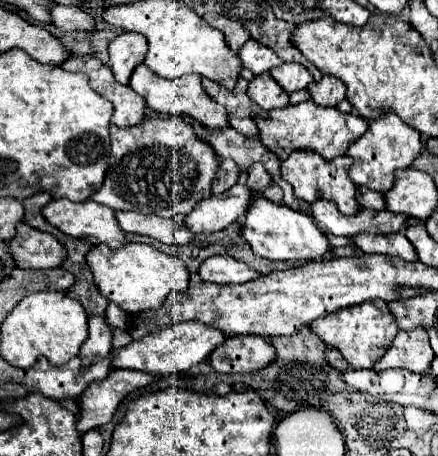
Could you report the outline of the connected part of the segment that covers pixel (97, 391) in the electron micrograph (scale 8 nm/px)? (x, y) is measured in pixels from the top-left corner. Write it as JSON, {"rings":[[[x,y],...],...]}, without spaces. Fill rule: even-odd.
{"rings":[[[112,369],[112,373],[104,381],[98,381],[98,385],[90,385],[86,393],[82,393],[78,431],[86,433],[94,427],[110,423],[112,415],[128,393],[142,389],[158,379],[160,375],[150,375],[144,371]]]}

